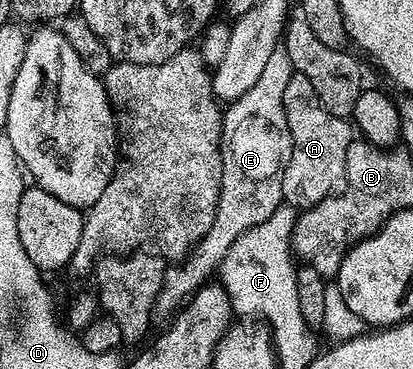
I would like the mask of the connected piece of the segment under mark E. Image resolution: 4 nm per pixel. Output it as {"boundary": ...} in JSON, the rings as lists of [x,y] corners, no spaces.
{"boundary":[[[285,46],[272,48],[256,84],[225,107],[222,116],[222,175],[216,218],[194,249],[177,264],[167,265],[164,284],[156,296],[158,314],[164,315],[175,303],[180,306],[217,271],[228,248],[248,228],[263,222],[283,203],[284,168],[292,152],[292,136],[284,116],[284,88],[295,73]]]}

